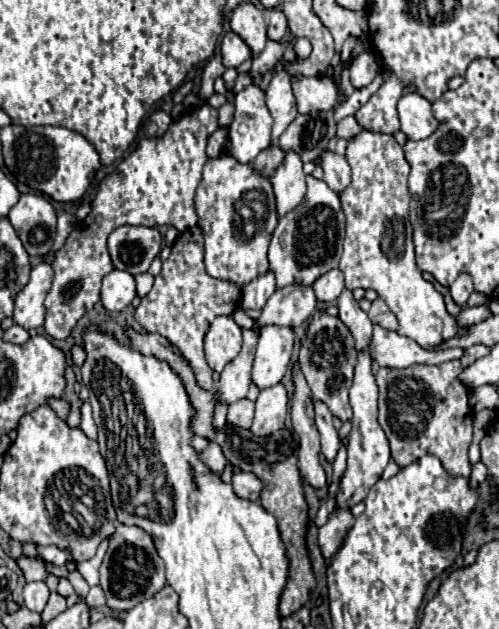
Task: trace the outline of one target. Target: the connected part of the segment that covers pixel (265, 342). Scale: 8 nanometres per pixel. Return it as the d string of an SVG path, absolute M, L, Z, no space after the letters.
M262 325L260 341L252 369L252 381L260 387L272 387L282 381L294 351L294 329Z

